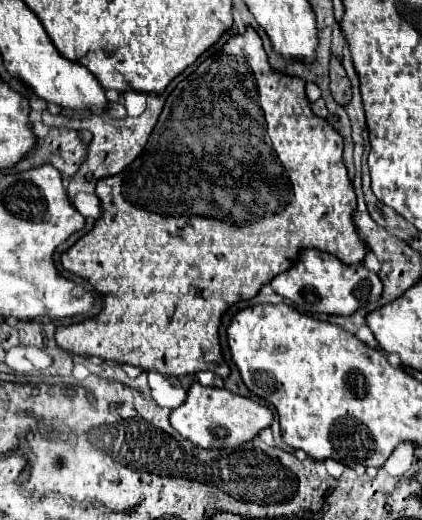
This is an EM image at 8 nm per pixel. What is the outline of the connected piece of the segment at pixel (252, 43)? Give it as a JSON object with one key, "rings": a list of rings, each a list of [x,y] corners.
{"rings":[[[247,26],[247,30],[239,36],[233,34],[217,54],[201,60],[195,70],[181,80],[175,90],[167,96],[159,122],[149,138],[143,154],[121,174],[99,180],[95,194],[101,200],[103,214],[95,220],[95,226],[89,234],[79,238],[67,252],[61,254],[61,264],[75,276],[87,280],[101,296],[103,308],[95,318],[83,320],[79,324],[59,326],[55,330],[55,342],[59,348],[81,354],[81,356],[97,356],[115,364],[131,364],[139,366],[147,372],[159,372],[163,376],[183,376],[195,374],[201,370],[211,370],[221,378],[229,376],[229,366],[223,360],[221,344],[219,344],[219,318],[221,314],[239,300],[253,298],[263,284],[275,278],[279,272],[285,272],[293,262],[299,250],[315,248],[327,254],[337,256],[343,264],[359,264],[365,258],[365,242],[357,234],[351,214],[355,212],[355,190],[347,176],[347,168],[343,164],[343,136],[323,118],[311,112],[311,104],[305,96],[305,80],[289,74],[281,74],[271,68],[267,54],[263,50],[263,40],[255,28]]]}

